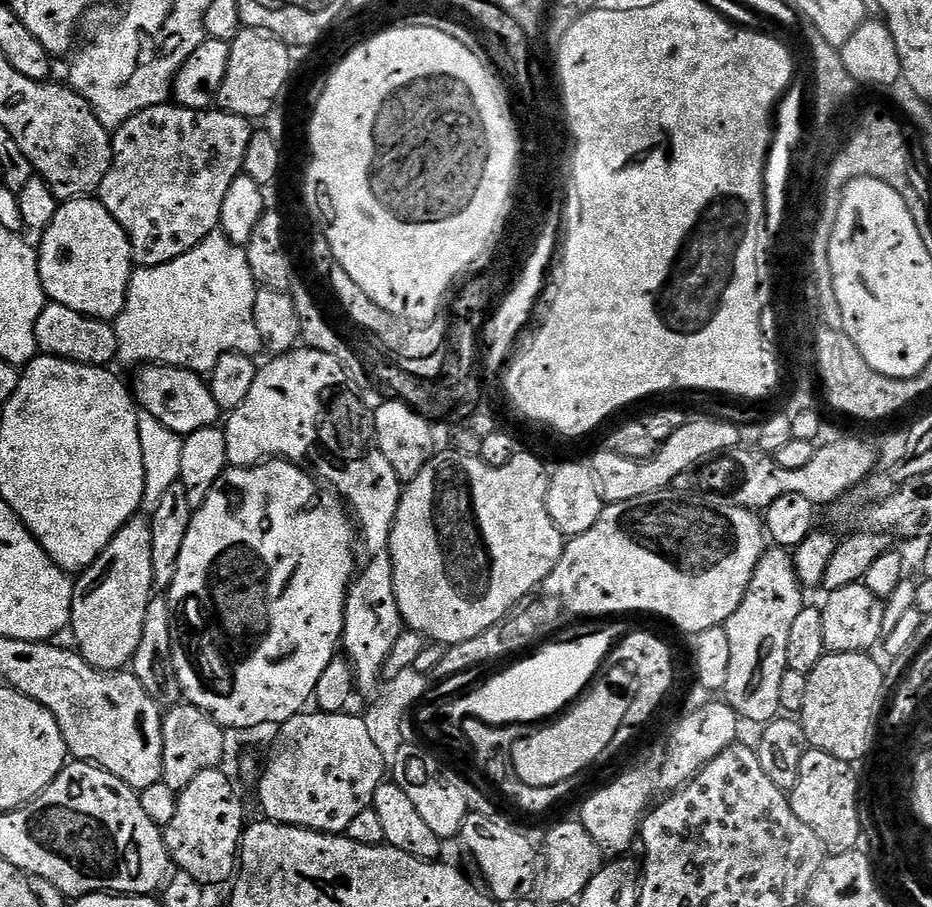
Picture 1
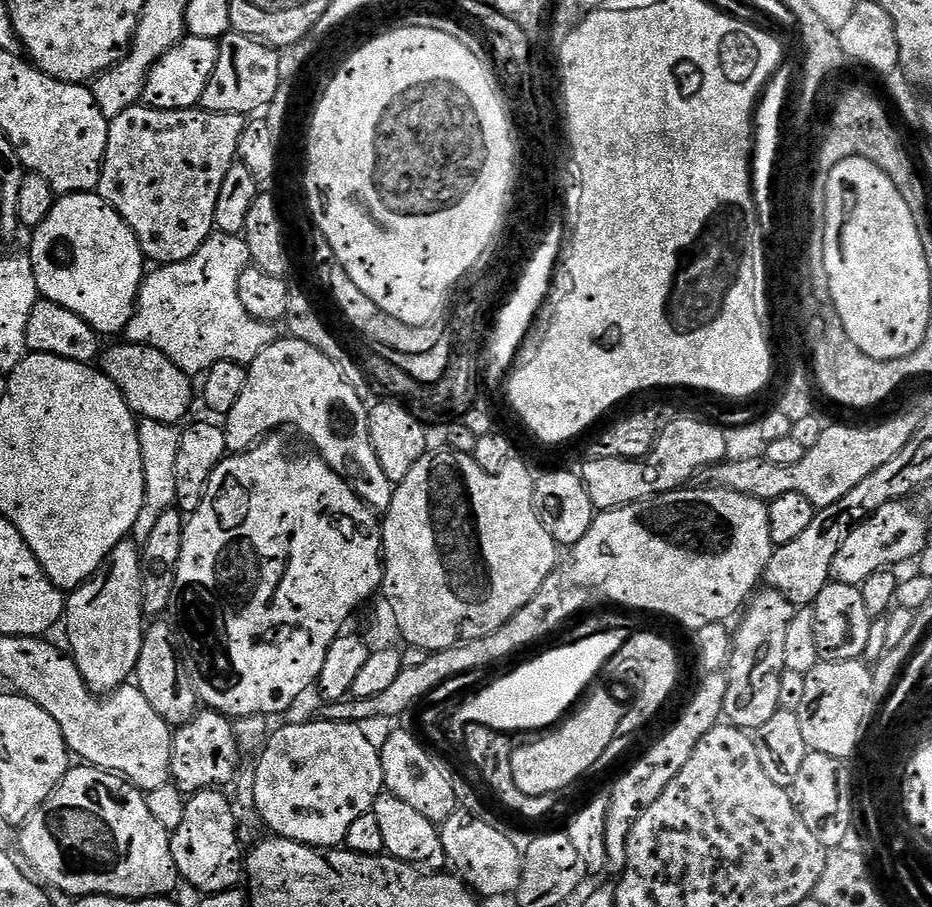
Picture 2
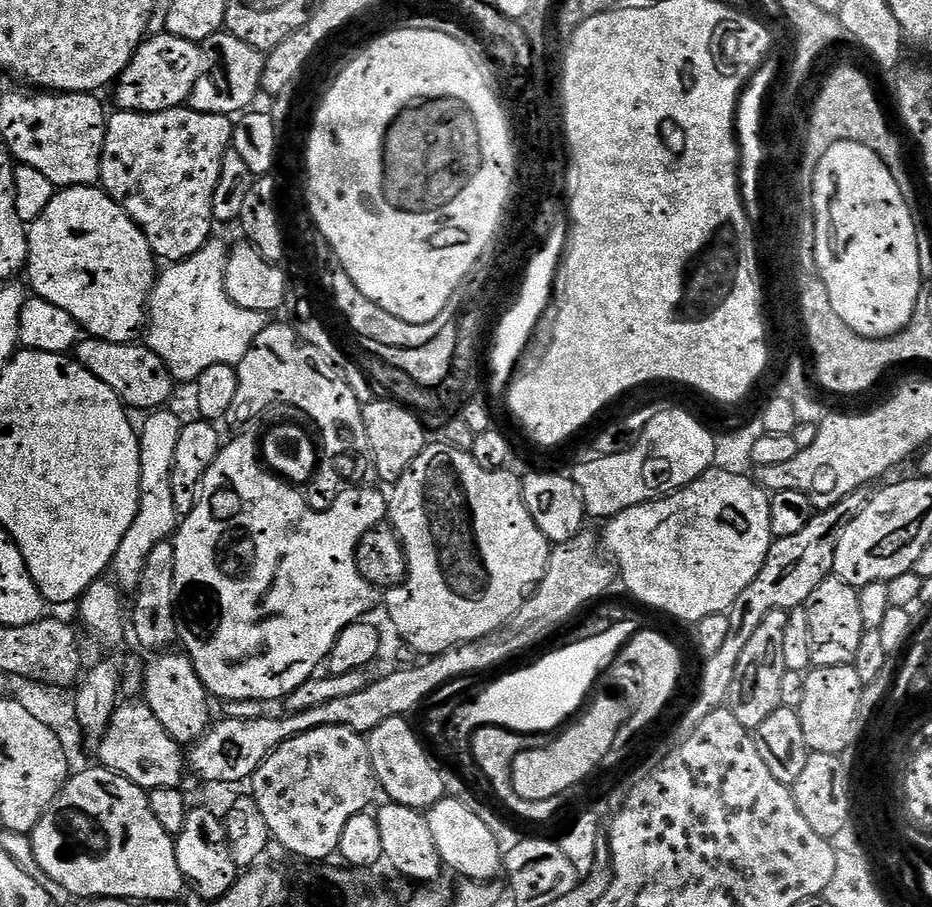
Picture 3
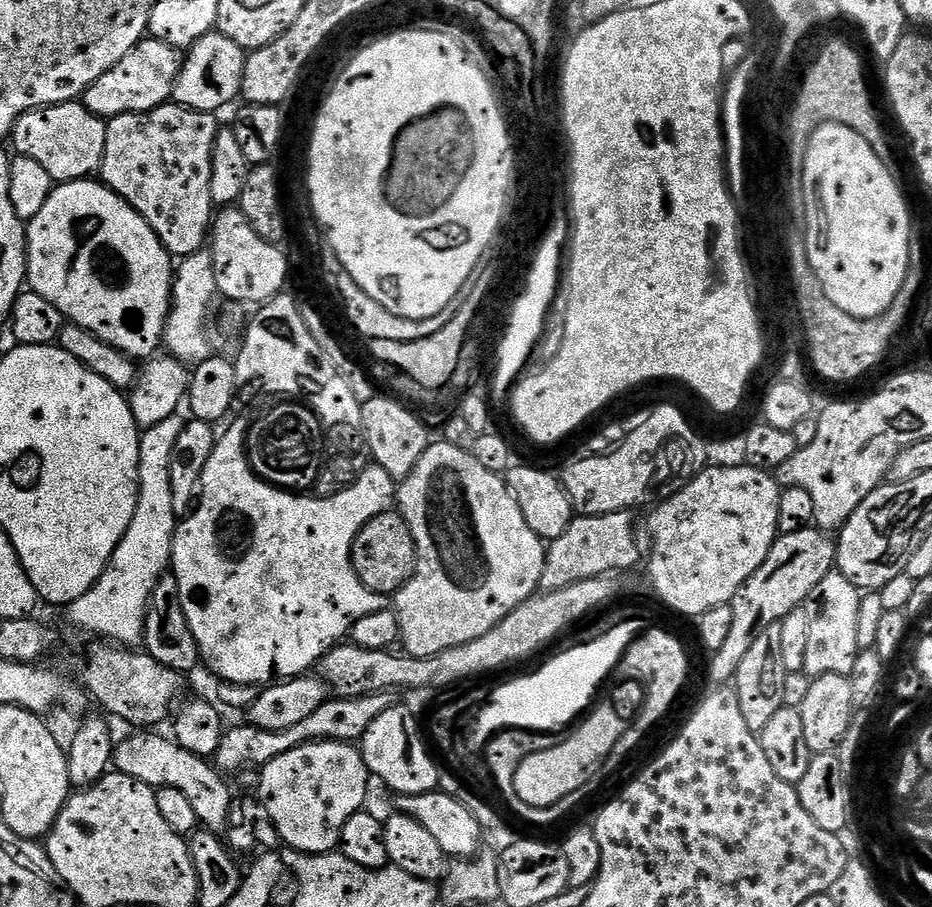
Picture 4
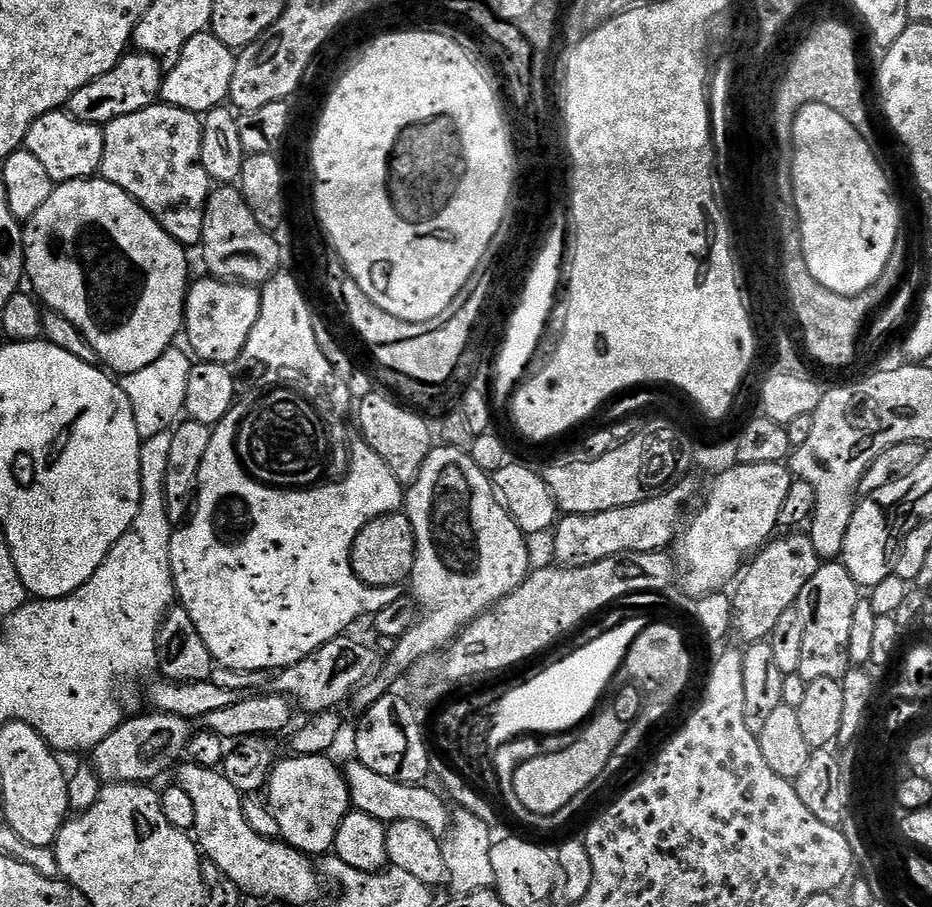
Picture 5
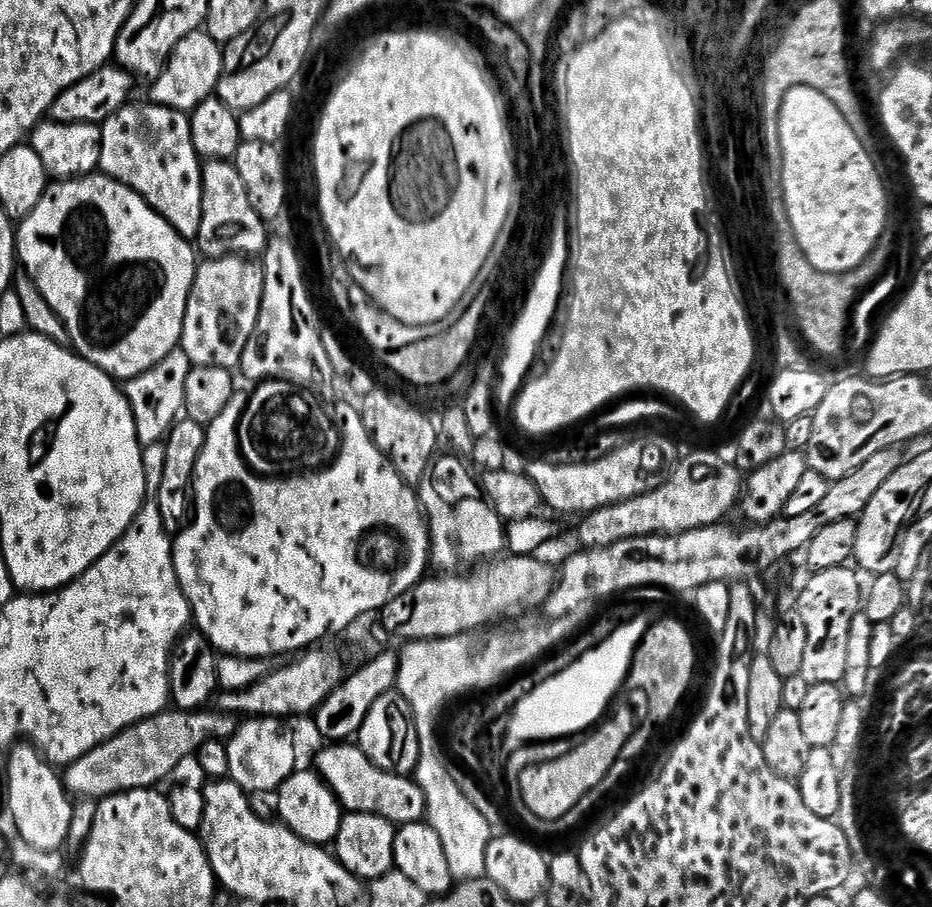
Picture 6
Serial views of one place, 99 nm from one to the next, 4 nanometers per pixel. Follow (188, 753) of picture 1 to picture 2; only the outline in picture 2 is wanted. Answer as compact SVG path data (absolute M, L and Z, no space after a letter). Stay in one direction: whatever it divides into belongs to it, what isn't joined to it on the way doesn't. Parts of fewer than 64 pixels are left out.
M197 711L190 722L179 725L172 733L171 783L185 794L195 794L230 783L240 768L239 743L241 741L236 735L233 721L223 712Z

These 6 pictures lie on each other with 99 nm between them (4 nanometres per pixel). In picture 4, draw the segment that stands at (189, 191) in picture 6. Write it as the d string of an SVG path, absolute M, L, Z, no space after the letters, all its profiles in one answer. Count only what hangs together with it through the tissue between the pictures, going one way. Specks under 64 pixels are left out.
M169 102L153 112L133 112L131 116L113 116L107 121L104 161L100 164L99 179L122 197L158 234L162 246L173 258L193 256L209 243L214 219L210 198L210 174L214 138L218 131L217 117L210 112L183 108Z

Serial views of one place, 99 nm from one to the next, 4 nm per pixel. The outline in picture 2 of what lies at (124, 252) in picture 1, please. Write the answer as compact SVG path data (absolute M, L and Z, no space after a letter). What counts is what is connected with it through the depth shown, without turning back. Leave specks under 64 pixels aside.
M70 192L61 195L56 205L31 233L30 255L34 266L36 291L43 299L54 302L82 318L101 337L123 333L136 313L136 299L146 275L146 257L140 249L136 232L96 192Z

